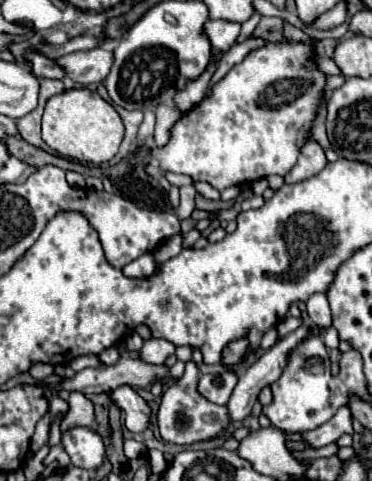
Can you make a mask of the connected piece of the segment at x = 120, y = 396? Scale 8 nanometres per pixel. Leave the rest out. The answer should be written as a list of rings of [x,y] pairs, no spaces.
[[[128,385],[118,387],[110,393],[110,399],[126,413],[126,429],[130,433],[142,433],[152,425],[152,409],[150,405]]]

